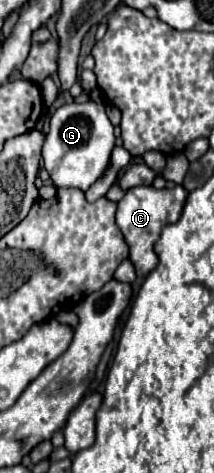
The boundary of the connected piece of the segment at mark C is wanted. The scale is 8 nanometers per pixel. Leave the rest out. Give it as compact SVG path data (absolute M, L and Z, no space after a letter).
M142 185L142 187L132 187L124 193L124 197L118 201L118 211L116 211L116 223L126 239L128 245L128 259L136 267L138 277L146 277L156 265L158 257L154 253L154 243L158 241L158 235L164 225L176 223L182 215L182 207L186 203L188 191L182 185L176 185L172 189L154 189L152 185Z

